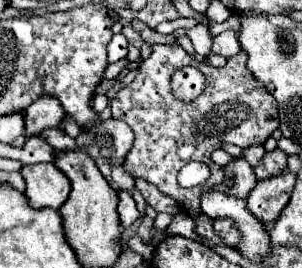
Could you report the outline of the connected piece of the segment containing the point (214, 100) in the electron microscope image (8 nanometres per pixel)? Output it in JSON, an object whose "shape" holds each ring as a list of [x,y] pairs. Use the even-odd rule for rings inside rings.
{"shape":[[[152,46],[152,54],[142,60],[138,68],[138,76],[124,88],[120,88],[112,102],[112,116],[124,120],[136,134],[134,148],[126,156],[124,170],[132,178],[142,178],[154,184],[162,194],[180,202],[182,210],[198,218],[202,216],[200,198],[204,190],[214,190],[218,184],[228,184],[228,176],[224,166],[212,162],[212,152],[222,148],[222,142],[236,144],[240,148],[264,144],[268,136],[278,128],[278,110],[274,96],[266,92],[264,86],[254,82],[254,76],[246,68],[246,54],[230,58],[226,66],[214,68],[208,64],[197,62],[192,56],[182,50],[182,46]],[[184,66],[194,66],[206,74],[206,90],[194,102],[180,102],[170,94],[170,76],[174,70]],[[190,162],[206,162],[212,170],[212,176],[206,180],[202,190],[182,188],[178,184],[178,172]]]}

